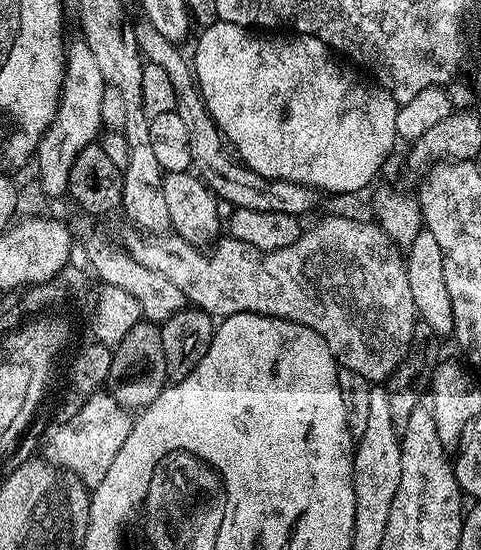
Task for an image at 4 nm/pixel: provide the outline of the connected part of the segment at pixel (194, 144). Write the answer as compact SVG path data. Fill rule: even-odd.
M142 20L141 23L135 28L139 52L146 62L159 65L167 73L168 81L176 97L174 112L182 129L183 138L188 143L191 167L205 186L217 196L218 200L227 201L234 208L287 213L298 217L303 217L305 213L313 210L319 203L320 192L316 188L308 184L265 179L262 175L255 174L243 163L232 159L231 155L230 157L227 155L228 150L223 136L206 109L188 58L186 56L184 58L179 53L180 48L167 41L166 37L159 33L149 20Z

